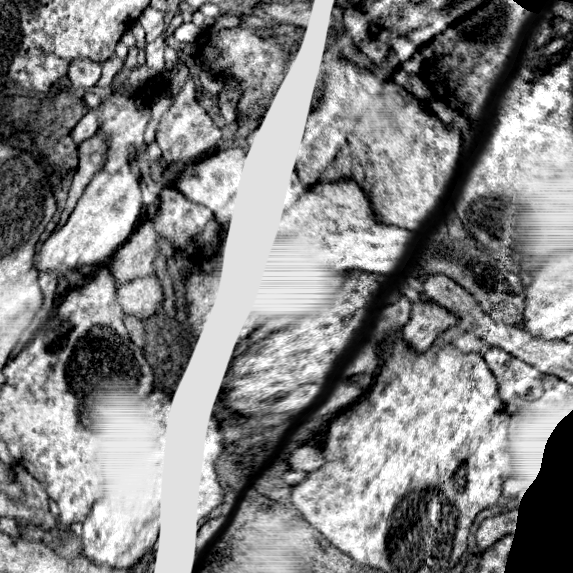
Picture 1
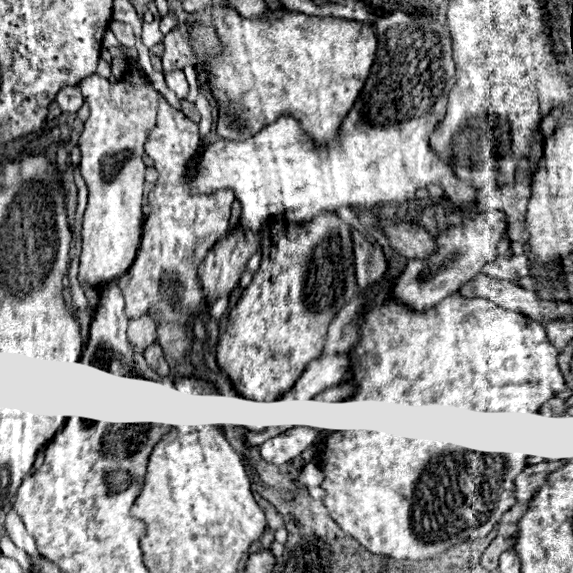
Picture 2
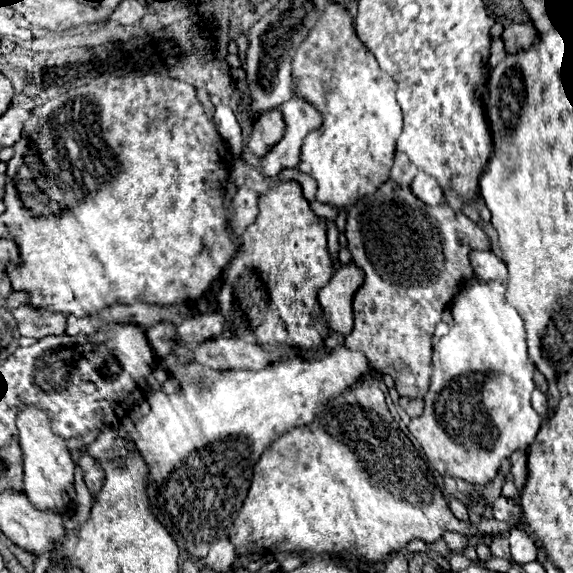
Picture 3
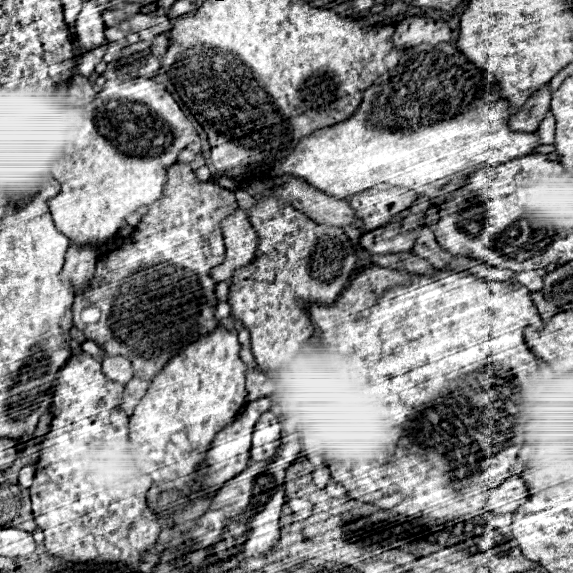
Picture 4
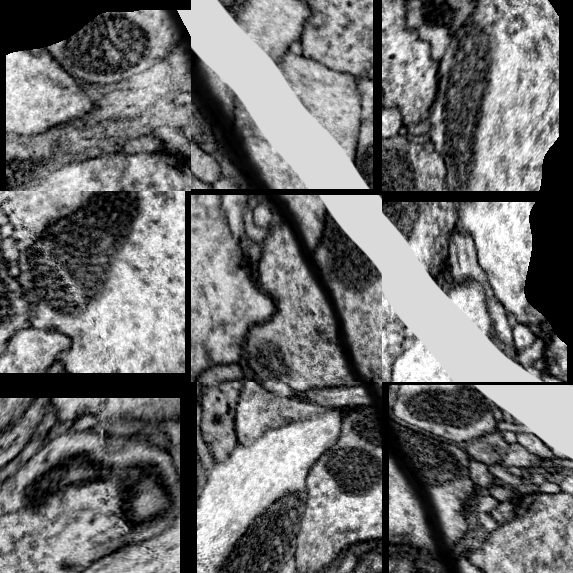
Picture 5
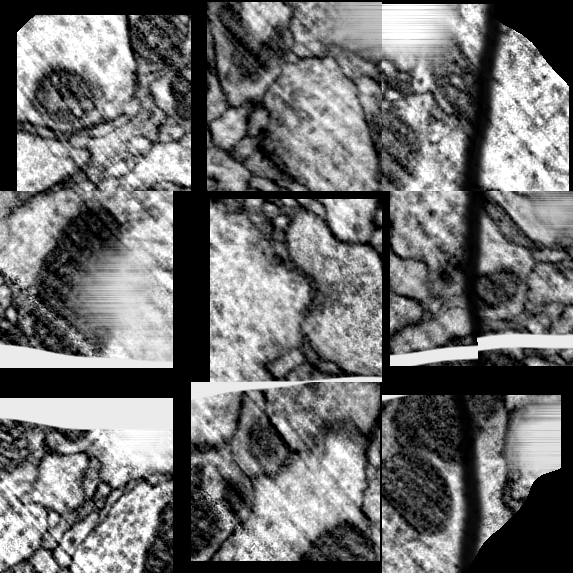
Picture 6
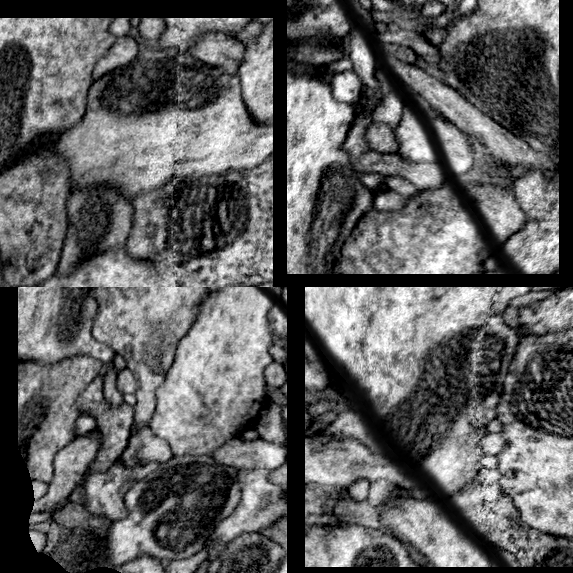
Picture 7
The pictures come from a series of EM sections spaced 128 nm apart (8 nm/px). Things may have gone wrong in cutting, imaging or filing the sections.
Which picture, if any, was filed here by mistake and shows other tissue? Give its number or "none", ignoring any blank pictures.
none

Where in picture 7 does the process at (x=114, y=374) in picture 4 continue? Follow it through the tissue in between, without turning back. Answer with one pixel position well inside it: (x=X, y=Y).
(x=126, y=383)

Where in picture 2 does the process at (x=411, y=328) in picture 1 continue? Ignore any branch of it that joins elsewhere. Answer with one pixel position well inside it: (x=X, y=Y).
(x=462, y=251)

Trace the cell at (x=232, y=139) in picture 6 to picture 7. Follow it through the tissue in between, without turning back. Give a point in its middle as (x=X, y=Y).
(x=257, y=454)

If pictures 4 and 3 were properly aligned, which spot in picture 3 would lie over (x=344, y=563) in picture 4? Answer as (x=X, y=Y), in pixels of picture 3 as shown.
(x=172, y=16)

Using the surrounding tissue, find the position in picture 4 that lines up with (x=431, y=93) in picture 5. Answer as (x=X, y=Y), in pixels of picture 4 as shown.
(x=66, y=375)

